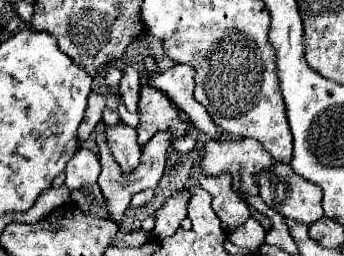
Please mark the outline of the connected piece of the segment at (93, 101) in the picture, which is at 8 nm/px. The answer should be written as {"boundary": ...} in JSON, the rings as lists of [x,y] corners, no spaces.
{"boundary":[[[94,91],[88,95],[88,107],[86,107],[84,119],[82,119],[80,127],[78,127],[78,141],[86,141],[90,137],[90,133],[94,131],[94,127],[98,125],[100,117],[102,117],[104,105],[106,105],[104,95],[98,95]]]}

